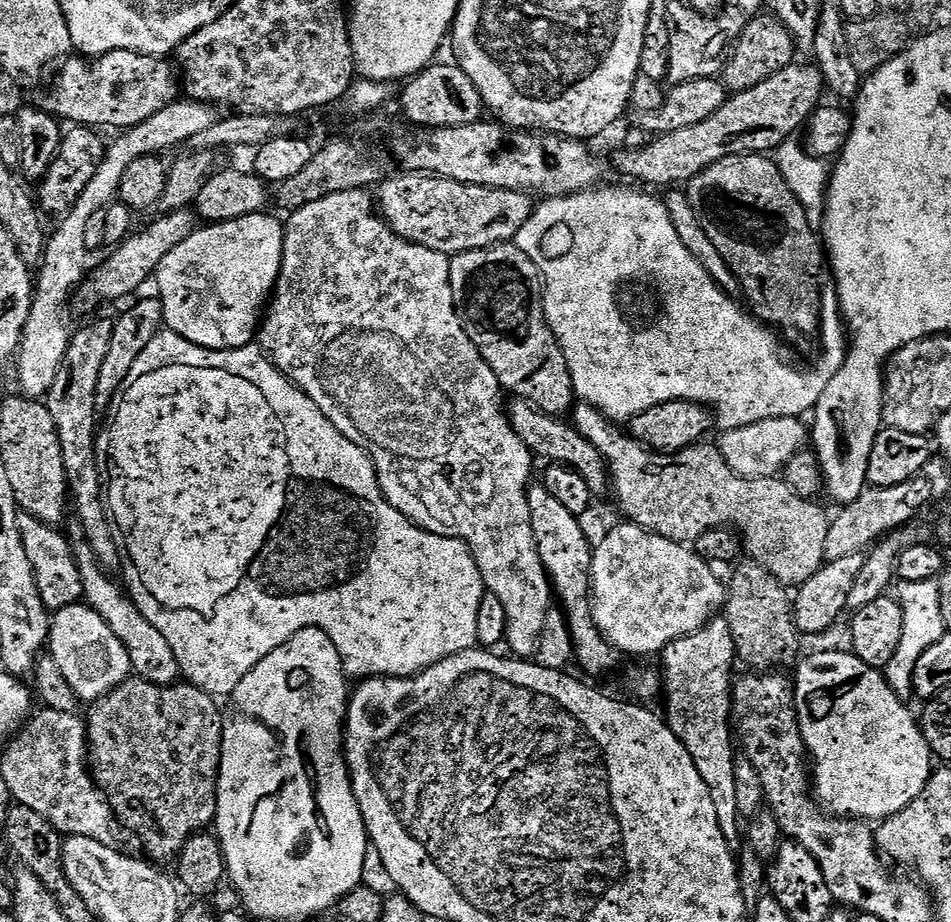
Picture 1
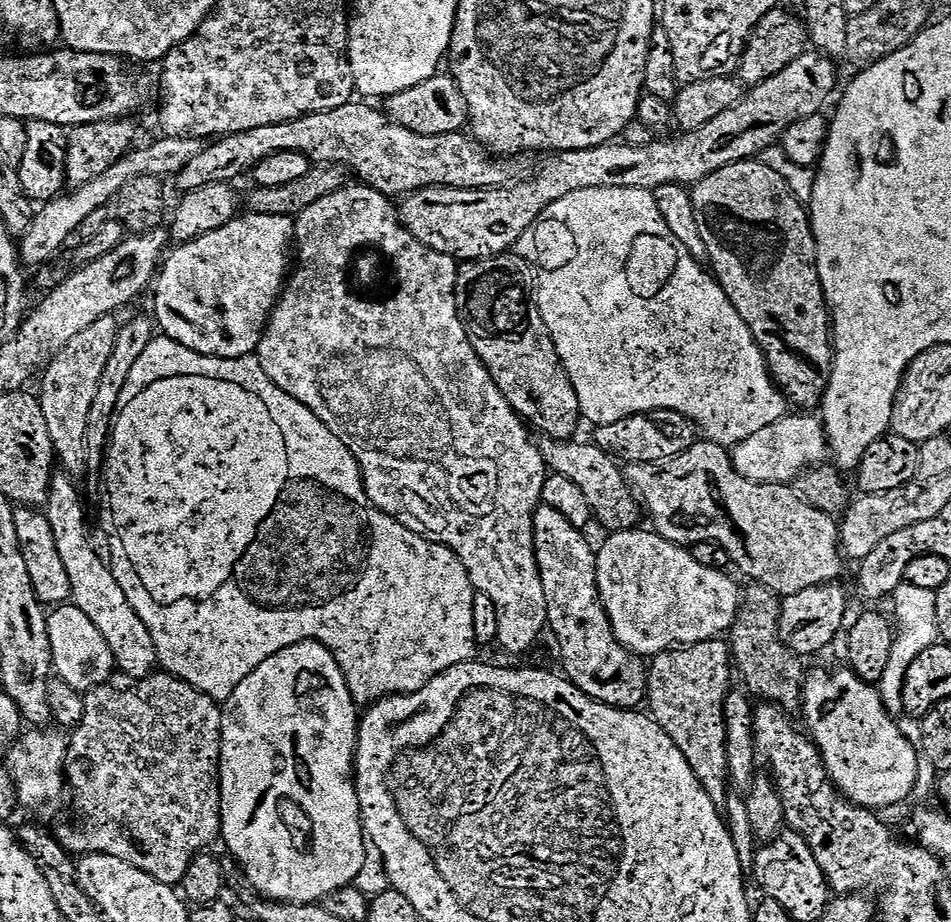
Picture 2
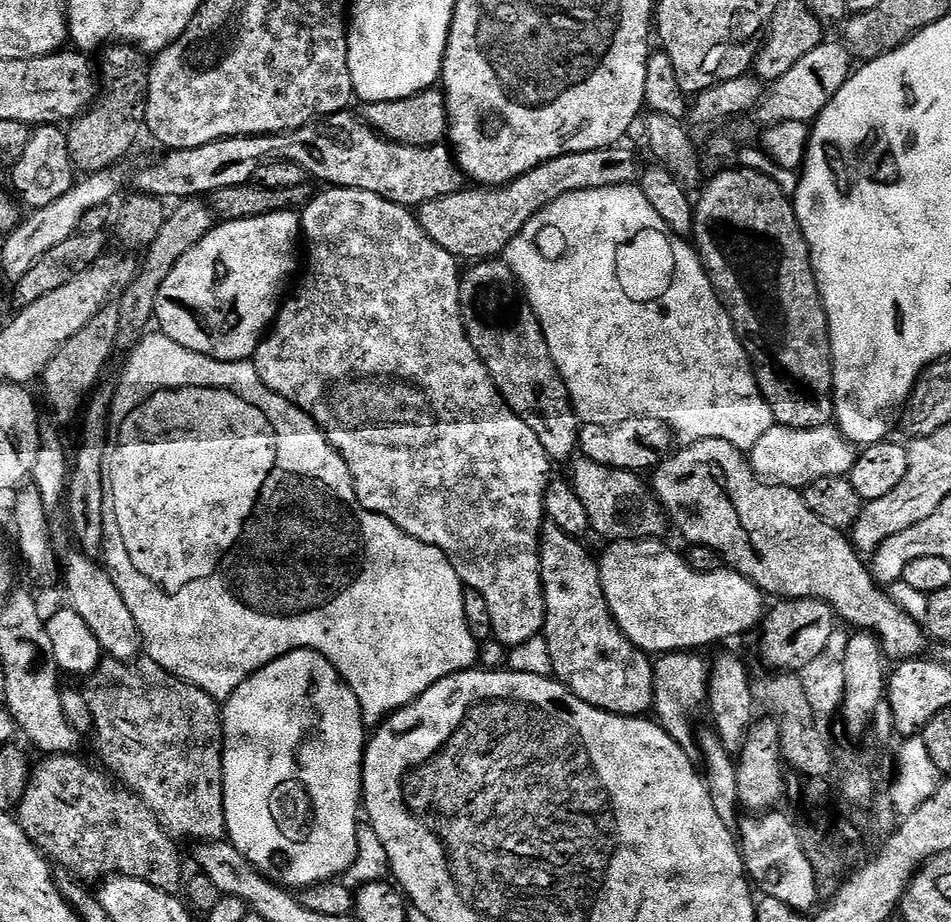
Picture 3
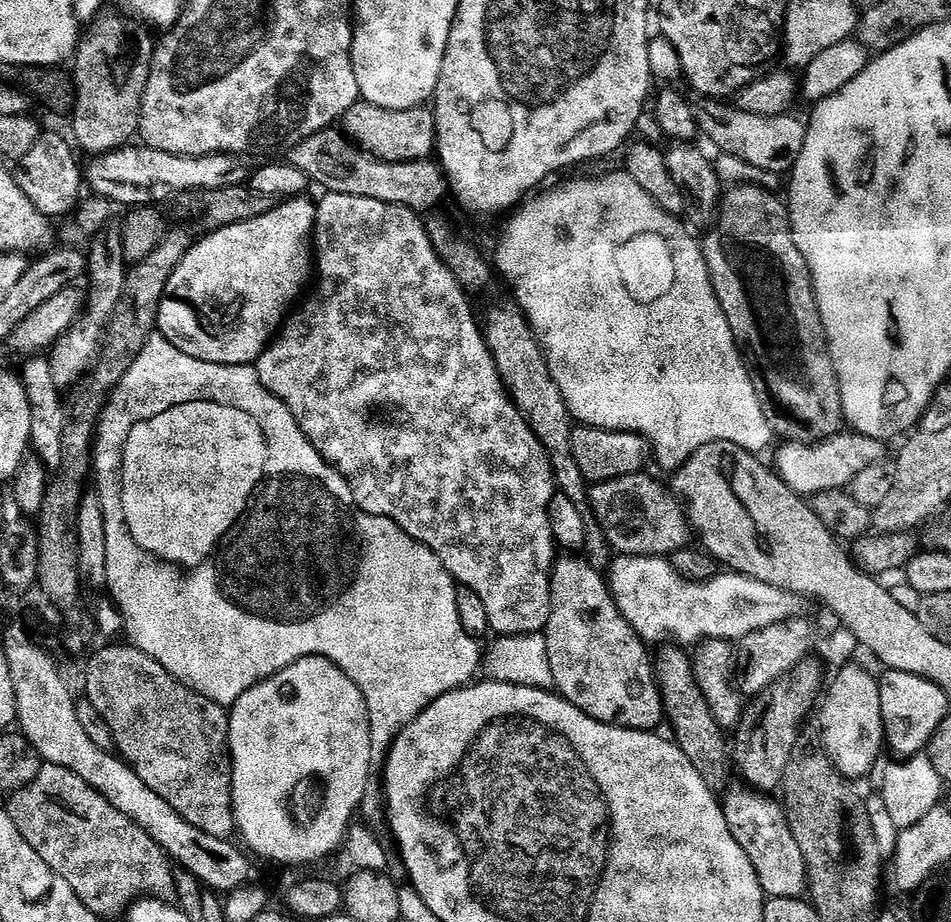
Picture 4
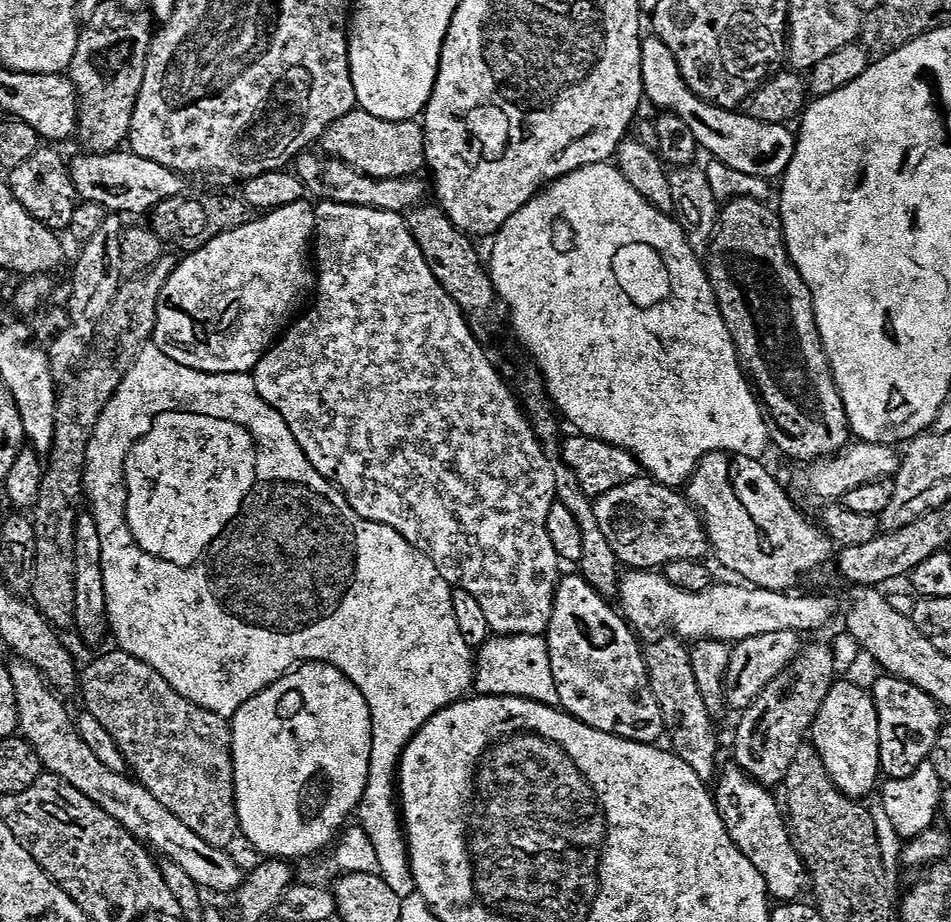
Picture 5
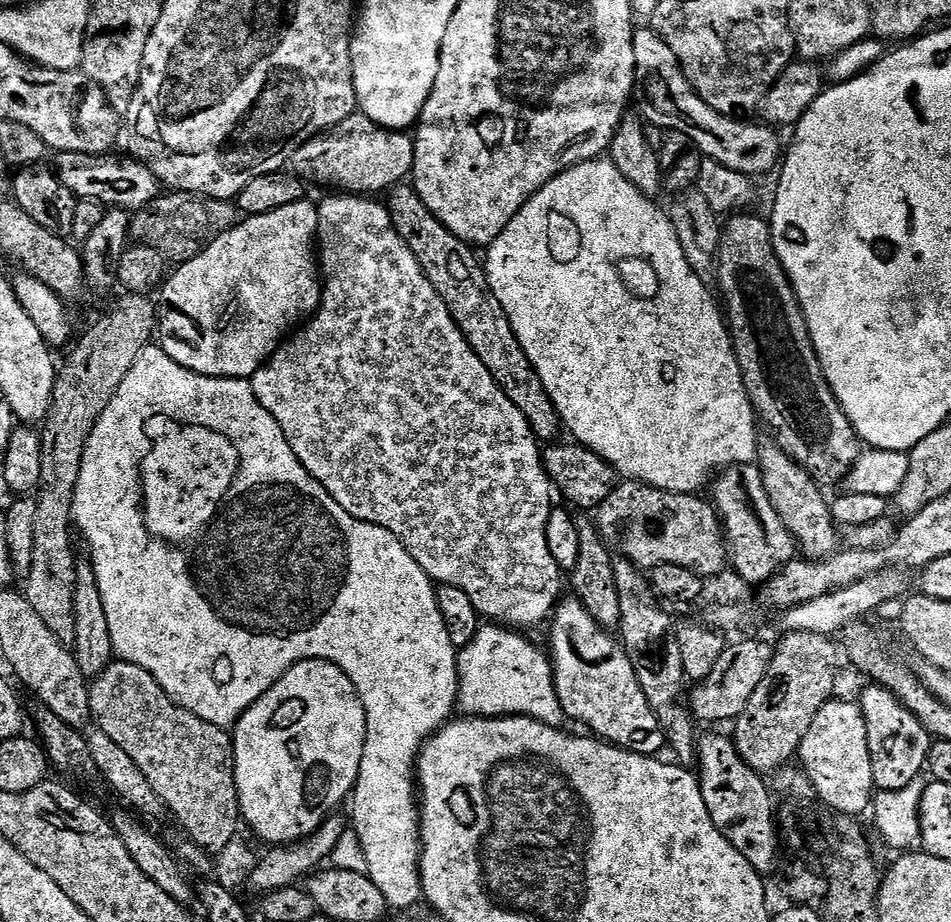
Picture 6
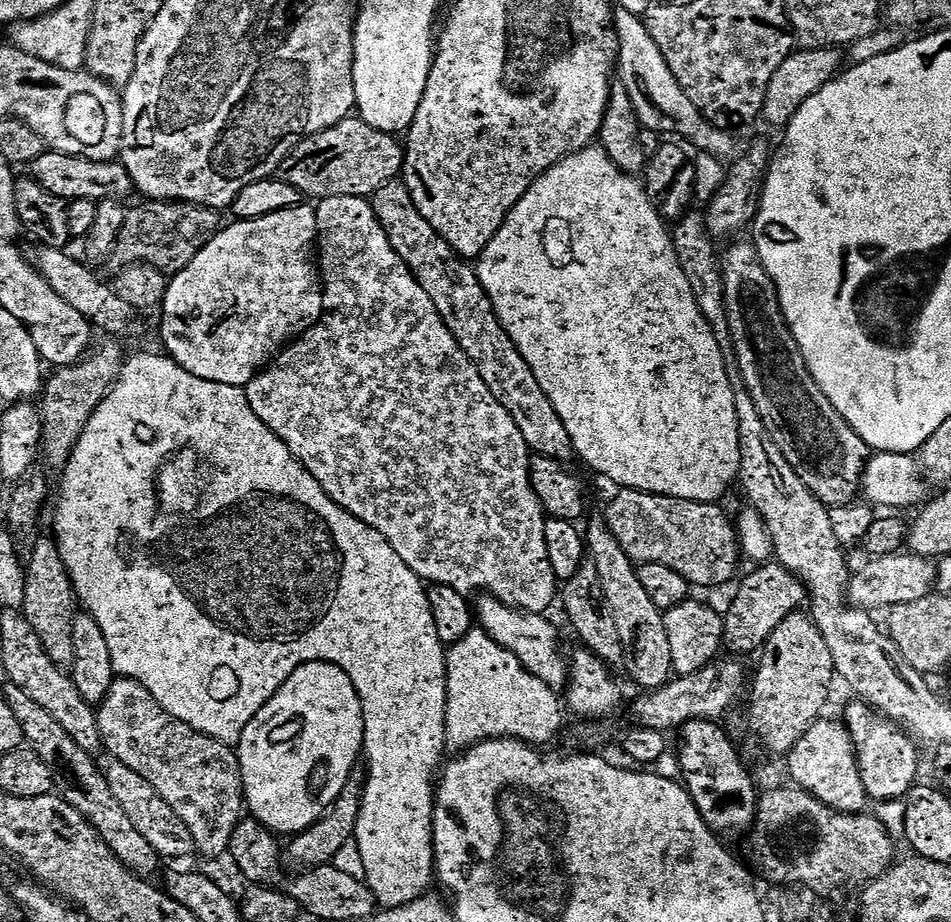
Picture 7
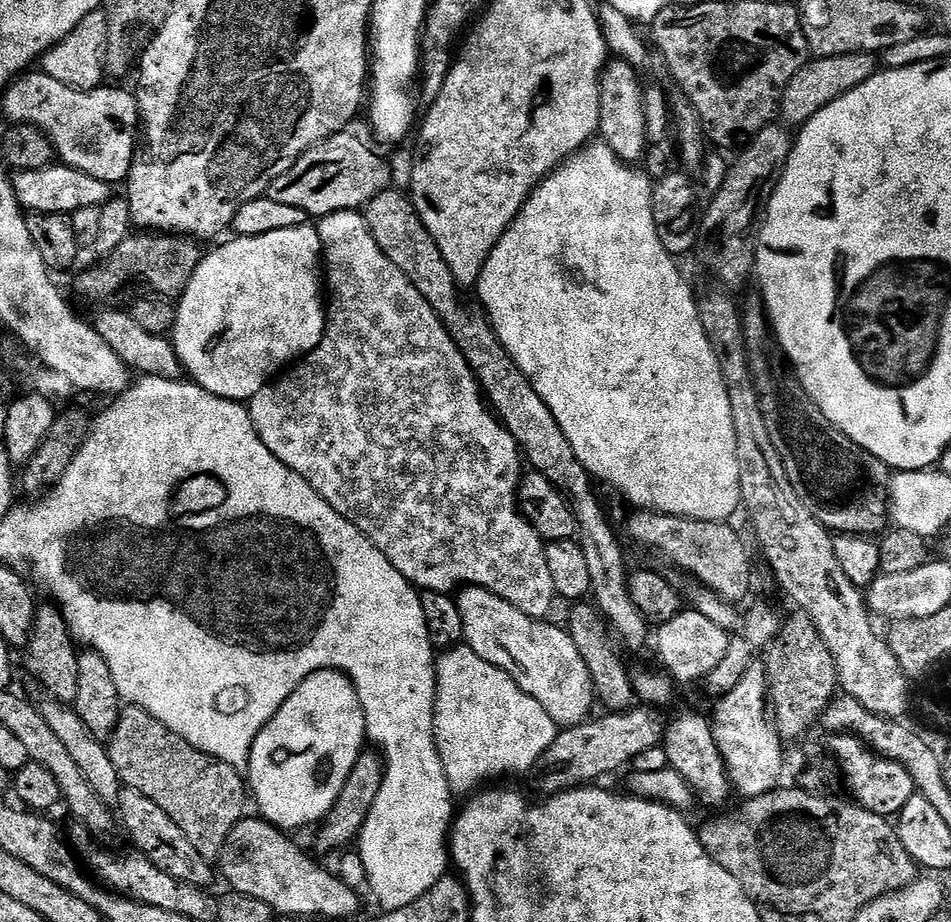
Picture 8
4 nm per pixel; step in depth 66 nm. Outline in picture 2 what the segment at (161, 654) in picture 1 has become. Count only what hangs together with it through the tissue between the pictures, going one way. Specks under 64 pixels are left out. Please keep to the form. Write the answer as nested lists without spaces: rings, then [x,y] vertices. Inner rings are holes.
[[[60,470],[53,475],[52,485],[48,491],[46,515],[50,522],[50,530],[54,530],[54,542],[58,545],[58,554],[66,565],[66,574],[70,574],[72,590],[71,603],[86,614],[102,630],[102,636],[110,646],[116,658],[117,669],[123,675],[134,678],[151,676],[158,664],[156,643],[142,618],[138,618],[138,610],[130,606],[122,586],[118,586],[118,578],[114,578],[111,567],[96,553],[92,545],[92,536],[88,533],[88,512],[80,501],[77,481],[67,472]]]

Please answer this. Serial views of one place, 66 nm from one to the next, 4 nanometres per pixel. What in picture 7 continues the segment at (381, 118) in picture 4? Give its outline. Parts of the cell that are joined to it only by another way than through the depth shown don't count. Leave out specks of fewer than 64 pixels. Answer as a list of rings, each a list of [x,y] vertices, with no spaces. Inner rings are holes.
[[[349,118],[328,128],[317,136],[310,136],[302,141],[291,152],[282,165],[282,179],[285,183],[297,189],[301,197],[311,198],[319,202],[326,198],[339,196],[362,196],[371,198],[375,192],[382,190],[391,180],[397,179],[404,171],[405,149],[395,135],[374,130],[365,120]]]

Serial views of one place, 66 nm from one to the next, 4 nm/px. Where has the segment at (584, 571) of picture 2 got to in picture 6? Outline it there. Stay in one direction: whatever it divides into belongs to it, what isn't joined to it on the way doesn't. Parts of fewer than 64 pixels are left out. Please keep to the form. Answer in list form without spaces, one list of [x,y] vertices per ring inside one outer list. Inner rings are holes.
[[[575,598],[561,599],[554,615],[552,624],[552,677],[556,683],[558,702],[562,706],[565,717],[569,721],[577,720],[585,724],[593,737],[599,738],[615,747],[625,748],[639,756],[656,756],[659,748],[665,747],[664,732],[660,728],[660,720],[656,711],[646,702],[646,694],[642,694],[642,686],[638,682],[636,667],[632,664],[621,641],[609,629],[600,625],[591,614]]]

